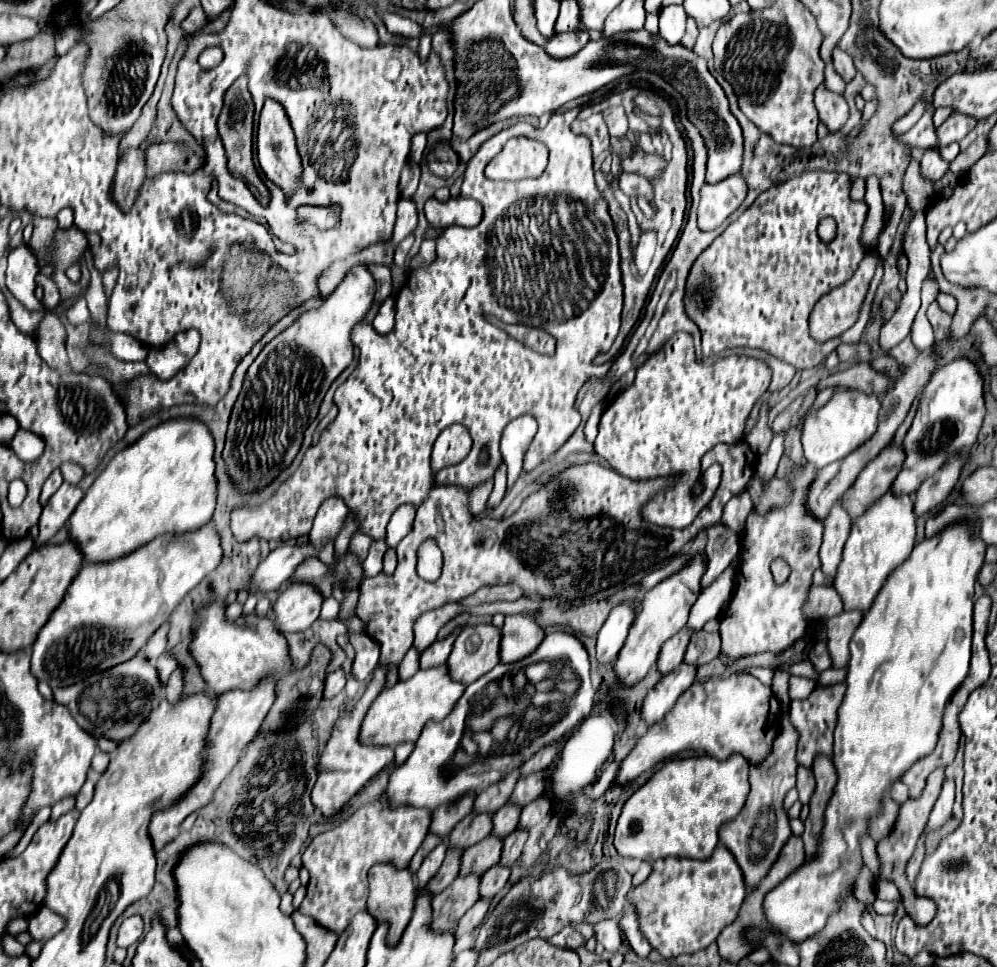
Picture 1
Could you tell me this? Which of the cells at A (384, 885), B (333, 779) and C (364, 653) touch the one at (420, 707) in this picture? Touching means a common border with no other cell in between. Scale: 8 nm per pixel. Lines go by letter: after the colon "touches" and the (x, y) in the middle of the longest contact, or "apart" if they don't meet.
A: apart
B: touches (362, 722)
C: apart

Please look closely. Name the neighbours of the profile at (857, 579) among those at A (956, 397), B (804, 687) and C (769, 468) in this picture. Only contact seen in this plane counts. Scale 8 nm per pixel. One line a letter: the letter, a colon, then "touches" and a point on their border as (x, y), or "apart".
A: touches (901, 493)
B: apart
C: apart

